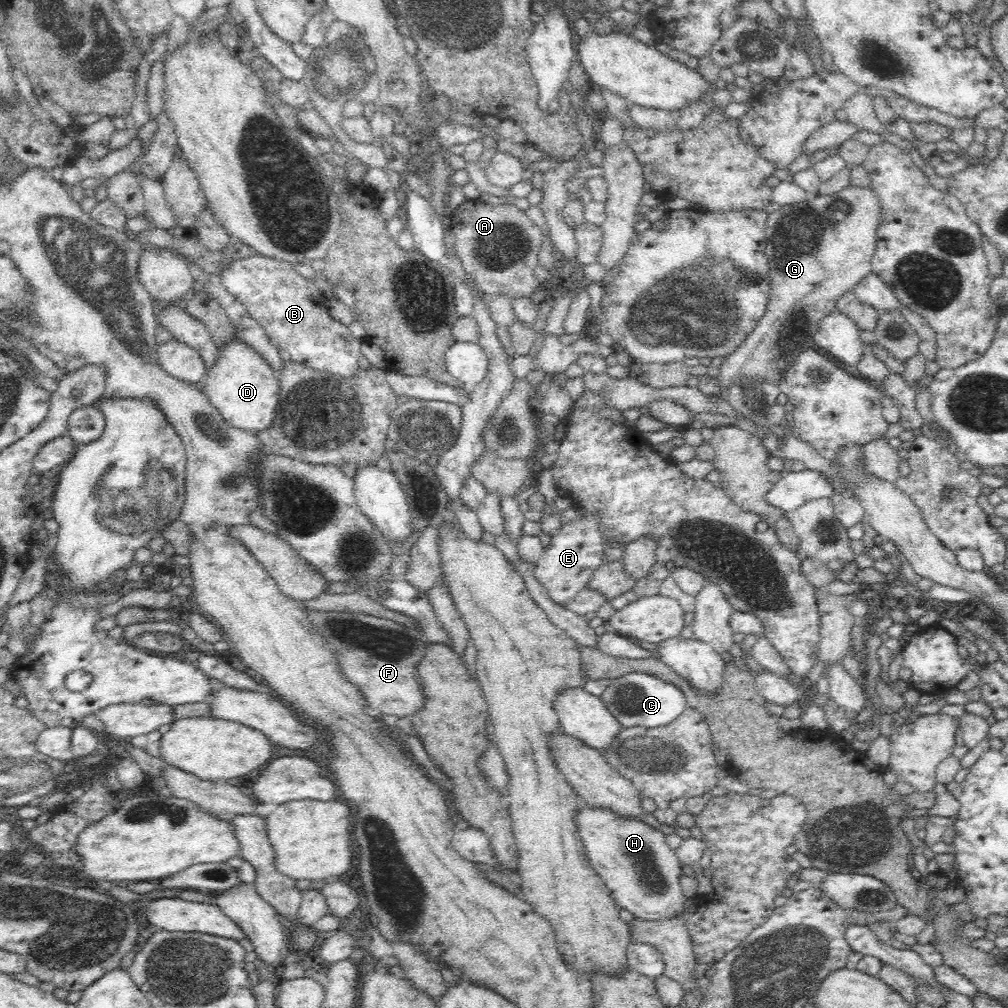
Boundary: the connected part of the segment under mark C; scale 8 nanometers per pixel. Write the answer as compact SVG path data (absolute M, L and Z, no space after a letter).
M640 672L627 673L613 679L600 698L622 729L634 727L654 729L666 726L677 720L688 706L684 693L676 685Z

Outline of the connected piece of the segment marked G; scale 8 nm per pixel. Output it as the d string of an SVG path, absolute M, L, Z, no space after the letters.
M852 184L832 196L805 198L803 202L790 204L769 214L766 222L765 256L769 261L769 301L764 316L757 327L732 354L724 357L719 366L717 379L722 394L710 396L714 400L723 398L729 386L738 378L762 378L766 382L779 384L782 372L792 364L804 349L815 349L814 334L817 322L829 312L836 311L837 300L871 274L871 263L877 246L877 229L880 225L880 202L874 189L858 188Z

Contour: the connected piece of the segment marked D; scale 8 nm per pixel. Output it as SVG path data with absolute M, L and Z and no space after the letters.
M240 339L232 340L218 350L215 363L204 376L203 391L226 423L254 434L271 427L279 405L279 379L272 367L262 355Z

